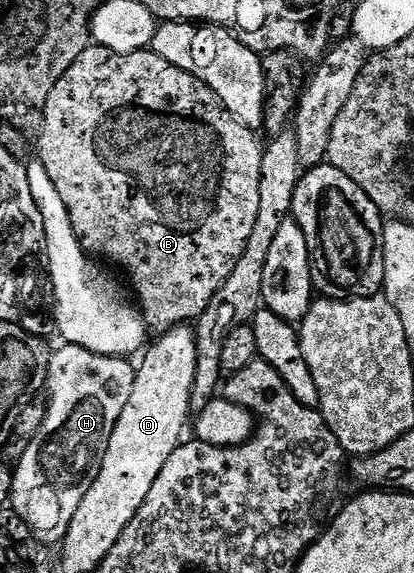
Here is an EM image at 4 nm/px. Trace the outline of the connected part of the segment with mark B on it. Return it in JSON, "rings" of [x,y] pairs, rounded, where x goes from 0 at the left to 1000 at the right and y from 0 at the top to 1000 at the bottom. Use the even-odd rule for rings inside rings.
{"rings":[[[234,77],[210,80],[208,87],[135,140],[135,154],[116,168],[116,182],[101,197],[101,223],[89,236],[89,274],[116,293],[116,307],[126,307],[126,321],[135,321],[135,335],[145,335],[145,349],[155,349],[155,363],[164,363],[164,377],[174,384],[174,398],[184,405],[188,422],[208,435],[208,442],[229,452],[258,450],[278,457],[290,469],[304,471],[314,492],[324,497],[321,518],[343,545],[365,578],[399,579],[423,569],[466,564],[502,538],[512,517],[560,482],[560,468],[589,447],[589,433],[599,433],[599,412],[609,412],[609,398],[618,393],[618,375],[628,370],[628,286],[633,284],[635,250],[606,222],[568,209],[519,164],[486,140],[471,136],[457,122],[437,122],[406,105],[377,98],[355,84],[316,94],[268,94],[261,84]]]}

